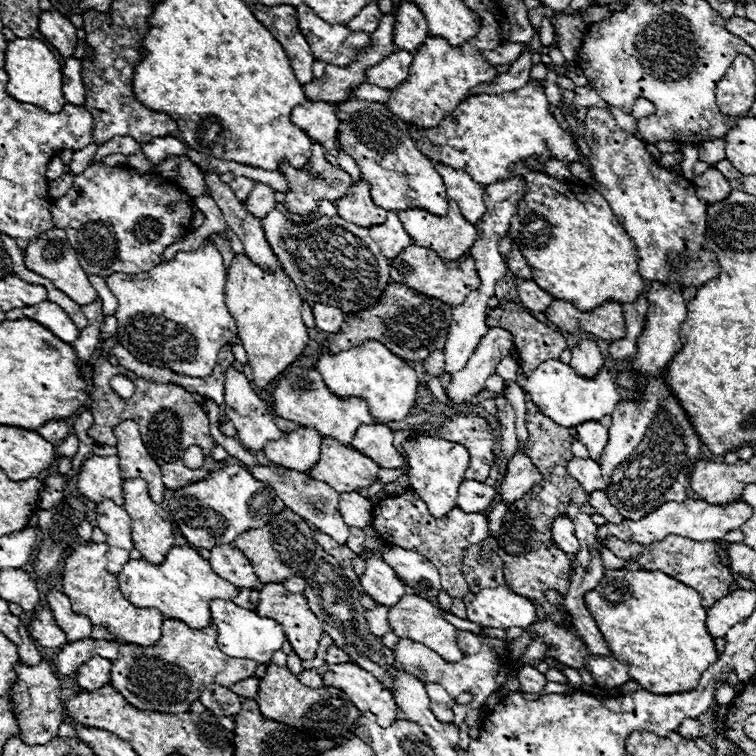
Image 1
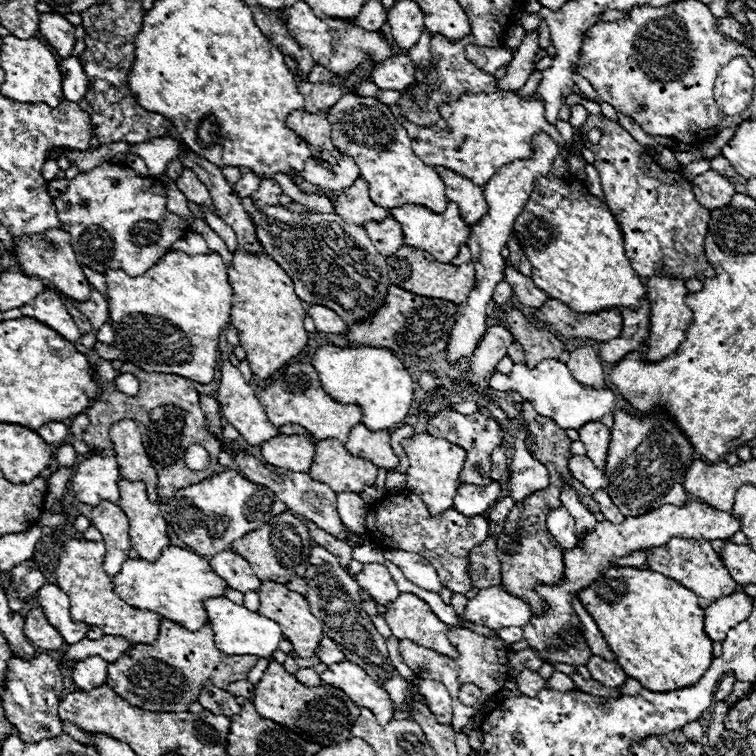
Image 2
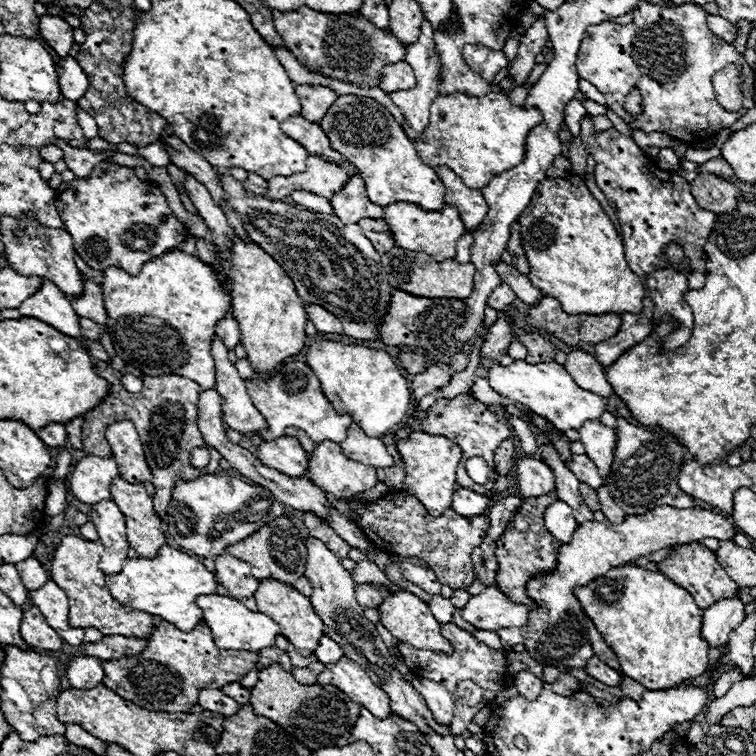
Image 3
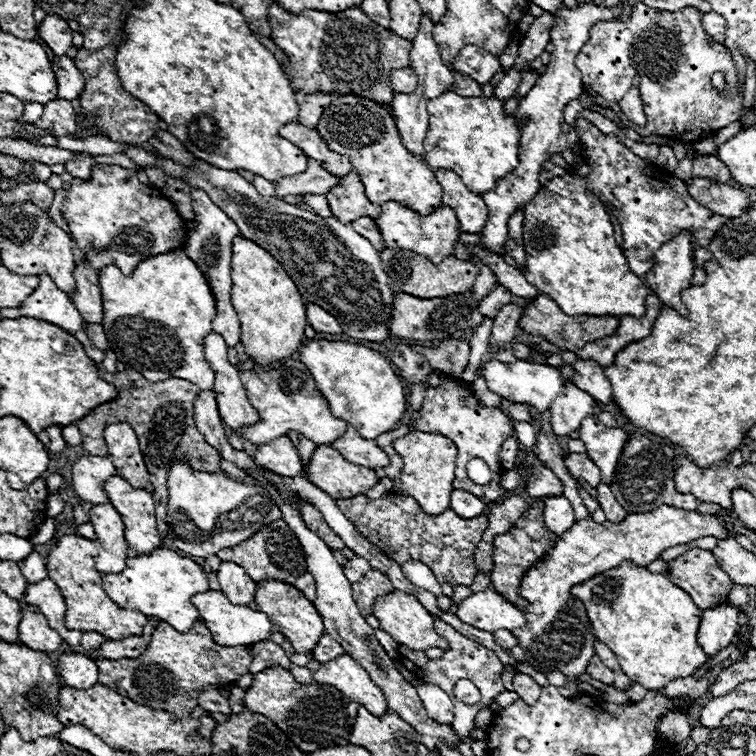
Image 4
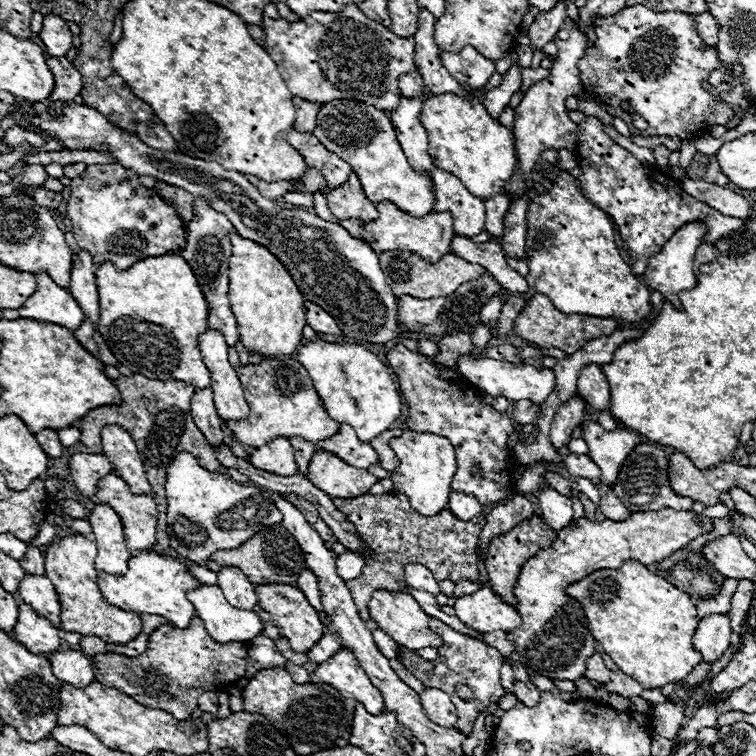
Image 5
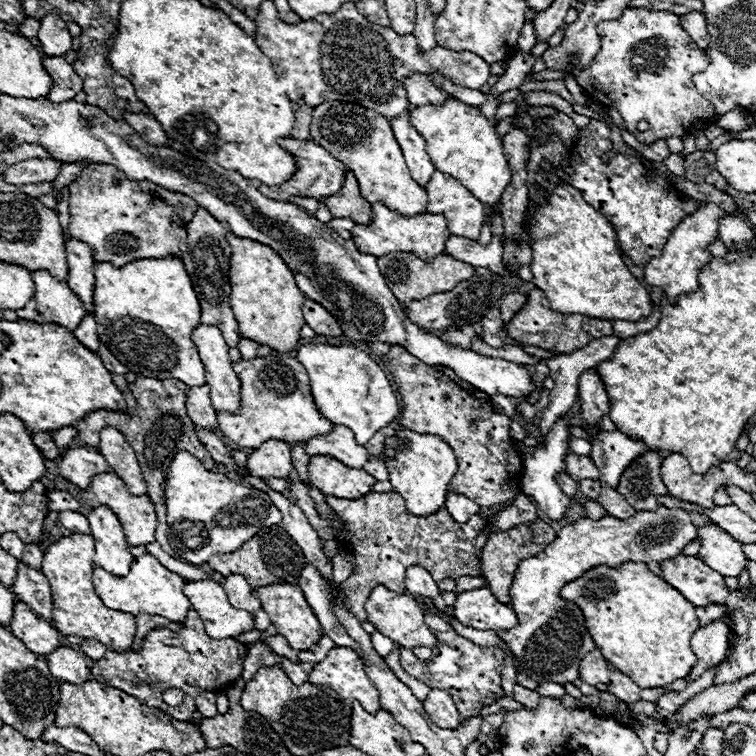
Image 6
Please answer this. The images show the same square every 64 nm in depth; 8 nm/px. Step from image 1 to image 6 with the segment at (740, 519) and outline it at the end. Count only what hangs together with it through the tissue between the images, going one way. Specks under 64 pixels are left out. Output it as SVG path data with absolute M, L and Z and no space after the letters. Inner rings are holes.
M660 506L656 512L640 510L626 520L604 516L600 520L580 518L578 522L572 522L558 532L556 540L544 548L544 552L518 564L510 586L510 604L518 616L518 624L508 632L498 632L498 636L518 658L524 674L532 680L556 684L574 682L578 678L580 660L584 654L596 650L596 644L584 626L580 608L562 600L560 588L598 564L616 566L626 560L644 564L670 560L694 538L696 526L692 524L690 514L682 508ZM664 526L668 532L664 532Z

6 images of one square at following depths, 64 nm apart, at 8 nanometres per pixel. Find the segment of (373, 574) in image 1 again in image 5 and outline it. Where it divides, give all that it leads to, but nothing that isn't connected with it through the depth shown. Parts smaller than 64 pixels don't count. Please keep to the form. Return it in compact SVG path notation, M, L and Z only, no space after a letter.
M347 550L336 558L337 573L342 580L354 580L356 576L360 576L364 566L362 556L358 556L356 552Z

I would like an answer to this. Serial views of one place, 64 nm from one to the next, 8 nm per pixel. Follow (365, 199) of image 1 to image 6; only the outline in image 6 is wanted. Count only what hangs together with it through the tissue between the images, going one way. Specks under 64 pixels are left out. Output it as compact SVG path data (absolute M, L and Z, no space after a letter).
M352 172L344 176L344 186L340 192L328 196L324 204L334 218L350 218L356 224L368 224L372 220L372 206L362 198L356 176Z

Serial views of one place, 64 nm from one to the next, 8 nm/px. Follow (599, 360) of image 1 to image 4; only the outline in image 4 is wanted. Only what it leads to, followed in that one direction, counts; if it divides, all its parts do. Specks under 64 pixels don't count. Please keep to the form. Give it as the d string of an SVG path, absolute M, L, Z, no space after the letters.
M562 350L560 358L566 364L574 366L572 382L580 390L588 392L596 400L596 404L608 404L612 400L610 382L608 382L606 374L604 374L604 368L598 362L594 362L594 360L580 360L574 352L568 352L568 350Z

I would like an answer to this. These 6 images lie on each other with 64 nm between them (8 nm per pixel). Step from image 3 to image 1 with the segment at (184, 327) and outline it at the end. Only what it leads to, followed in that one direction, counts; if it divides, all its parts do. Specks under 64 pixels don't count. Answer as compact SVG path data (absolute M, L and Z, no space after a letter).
M206 244L204 248L200 248L200 250L196 250L196 252L178 252L172 260L162 262L162 264L154 266L150 272L144 272L144 274L138 274L138 276L128 276L128 274L116 272L116 274L108 276L106 282L108 282L110 292L112 292L112 294L116 296L116 300L118 300L118 308L116 308L116 312L114 312L114 316L116 316L116 320L118 320L118 344L124 346L138 362L144 362L144 364L150 364L150 366L158 366L158 368L168 368L168 370L172 370L172 372L186 374L186 376L190 376L190 378L208 378L208 376L212 374L214 366L216 366L218 350L220 350L222 346L230 344L230 340L234 340L234 338L236 338L236 342L238 342L236 324L234 324L234 320L232 320L232 316L230 316L230 312L228 312L228 308L226 308L226 302L224 302L224 298L226 298L226 266L222 264L220 252L218 252L216 246L212 246L212 244Z

